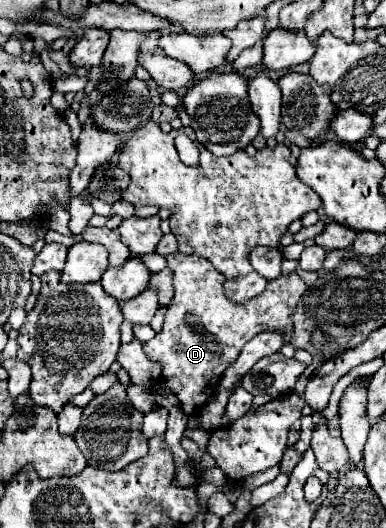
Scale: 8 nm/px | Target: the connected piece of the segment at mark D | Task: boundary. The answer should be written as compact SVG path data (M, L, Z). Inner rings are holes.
M170 253L166 255L168 261L168 269L174 273L174 297L172 303L166 311L164 317L164 327L162 331L144 343L144 353L162 365L162 375L160 375L160 383L180 401L180 407L184 411L184 415L194 415L218 389L220 383L220 375L226 371L226 367L236 359L236 355L240 353L240 349L260 331L280 331L284 335L284 341L292 341L292 309L296 309L296 303L300 301L300 297L304 295L304 291L308 289L306 283L296 275L290 273L288 277L280 275L272 281L268 281L266 289L262 295L250 299L248 303L234 303L228 301L222 293L222 283L224 283L224 275L218 273L212 263L208 263L208 259L200 257L200 255L182 255L182 253Z

